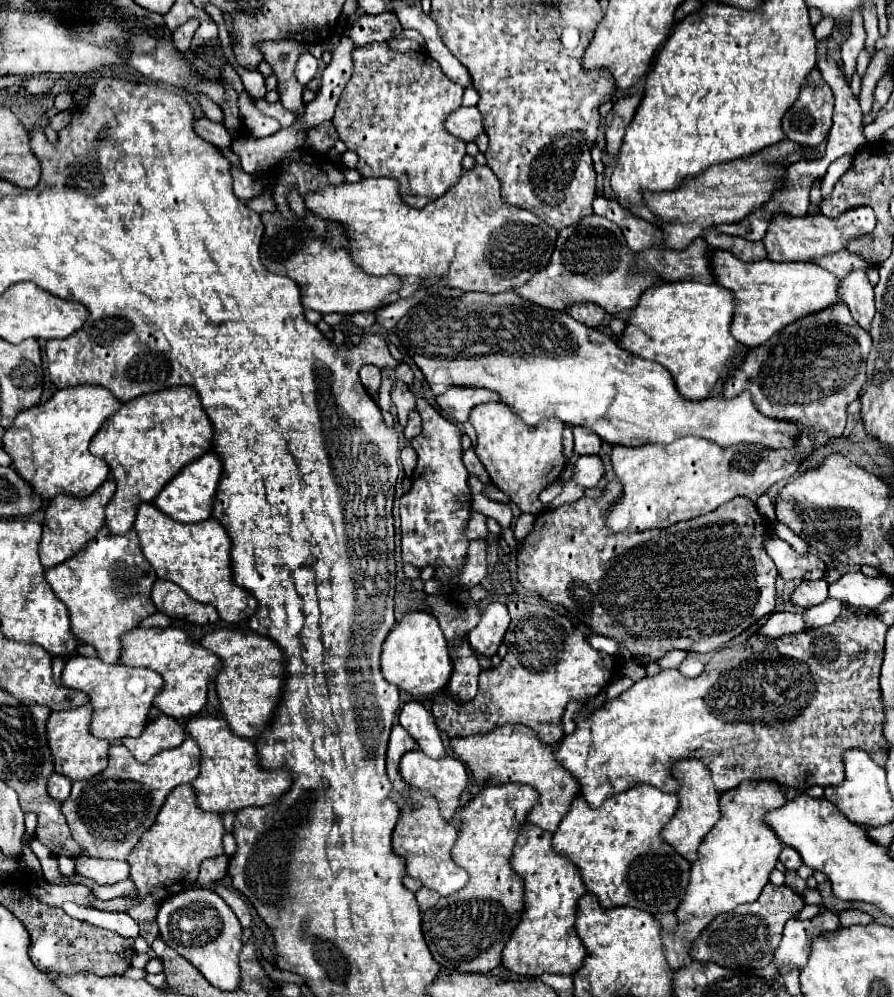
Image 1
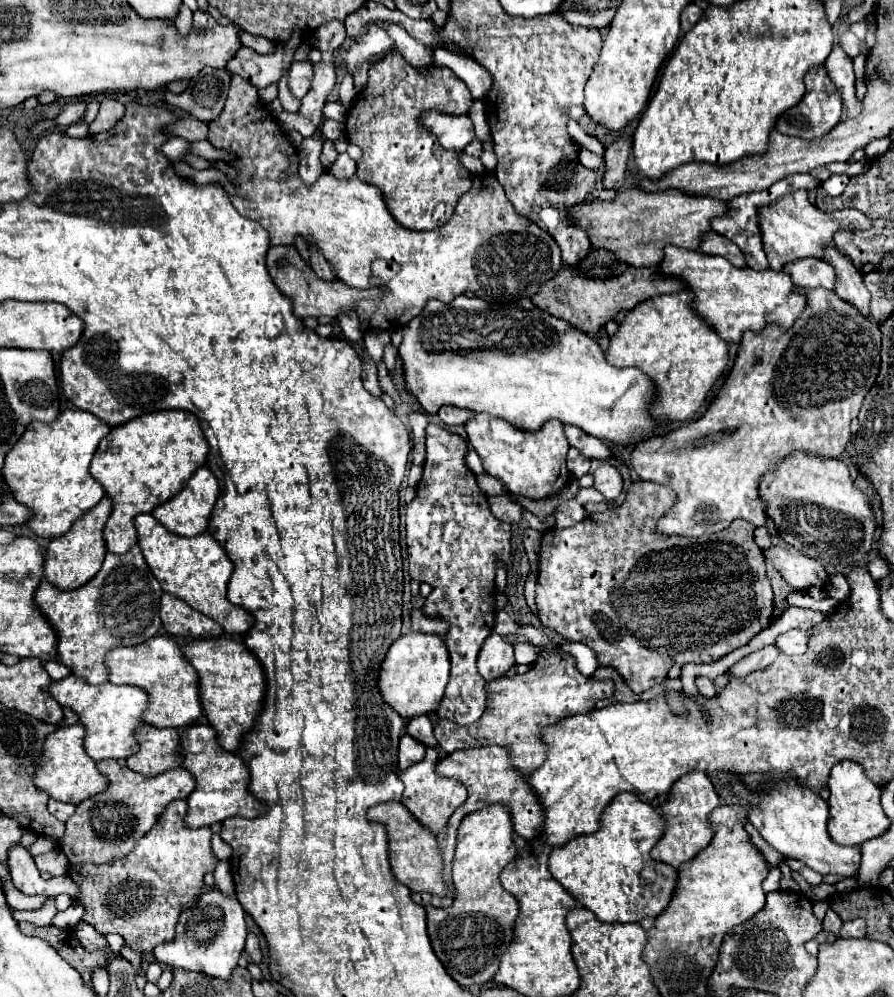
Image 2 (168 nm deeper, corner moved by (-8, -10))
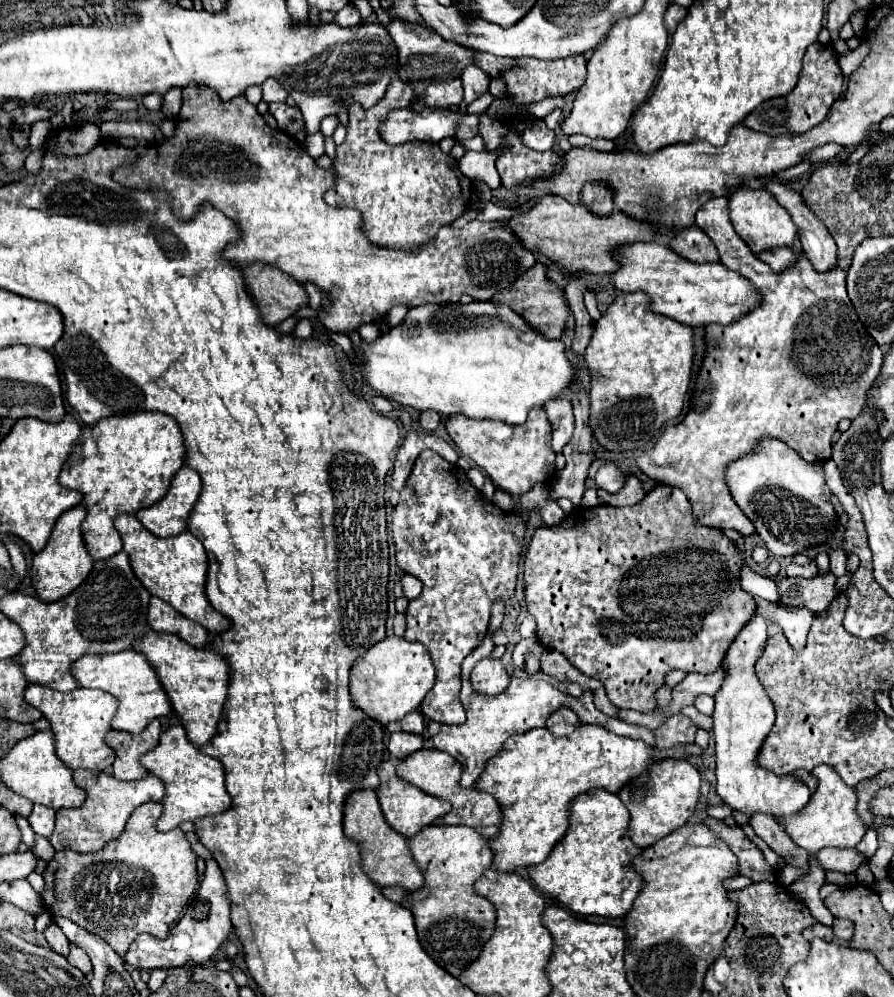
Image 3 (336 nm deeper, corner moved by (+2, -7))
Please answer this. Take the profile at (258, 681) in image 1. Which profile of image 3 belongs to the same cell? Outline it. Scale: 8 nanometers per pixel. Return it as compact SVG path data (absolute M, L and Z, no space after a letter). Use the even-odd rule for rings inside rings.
M149 630L143 638L135 640L131 648L135 648L135 652L141 652L147 658L147 662L153 666L171 702L173 714L181 720L189 742L193 742L195 746L207 744L207 740L211 740L211 736L215 734L215 728L223 714L223 704L227 700L227 688L229 688L227 660L221 658L211 648L197 650L173 634L163 634L153 630Z

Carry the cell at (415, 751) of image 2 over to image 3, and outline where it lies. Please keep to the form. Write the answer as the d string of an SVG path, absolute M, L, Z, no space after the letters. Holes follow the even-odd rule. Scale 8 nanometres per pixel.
M395 732L389 738L389 752L395 758L405 758L411 752L417 752L423 748L423 736L421 734L407 734L407 732Z

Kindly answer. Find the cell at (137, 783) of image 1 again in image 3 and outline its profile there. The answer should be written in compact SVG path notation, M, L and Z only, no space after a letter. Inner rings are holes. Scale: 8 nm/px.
M73 772L75 786L87 792L85 802L79 808L63 808L55 812L55 830L49 838L55 850L75 850L75 852L95 852L103 848L109 840L115 840L123 828L131 812L145 802L161 802L163 800L163 782L155 776L145 776L131 782L115 780L105 772Z

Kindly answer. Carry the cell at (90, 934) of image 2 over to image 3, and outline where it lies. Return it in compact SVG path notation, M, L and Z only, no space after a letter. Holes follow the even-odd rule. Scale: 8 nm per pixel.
M71 946L71 954L67 958L75 968L79 968L87 978L93 974L93 968L91 968L91 960L87 960L87 954L75 946Z

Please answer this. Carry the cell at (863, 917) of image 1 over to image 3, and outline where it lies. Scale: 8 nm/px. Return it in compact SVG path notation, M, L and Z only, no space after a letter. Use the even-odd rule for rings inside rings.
M835 920L833 930L835 930L837 940L841 940L841 942L849 942L853 936L853 924L849 920Z

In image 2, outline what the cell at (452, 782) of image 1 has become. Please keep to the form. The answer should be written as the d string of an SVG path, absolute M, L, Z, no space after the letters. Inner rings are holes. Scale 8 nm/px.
M427 749L427 755L423 761L419 763L413 763L411 767L407 767L405 771L399 773L401 781L405 783L405 793L403 793L403 799L401 803L425 825L429 827L431 831L439 833L449 817L453 815L453 811L465 803L467 799L467 789L463 783L459 783L457 779L451 779L451 777L445 777L445 775L439 775L435 769L437 769L437 761L439 761L439 755L437 755L437 749Z

